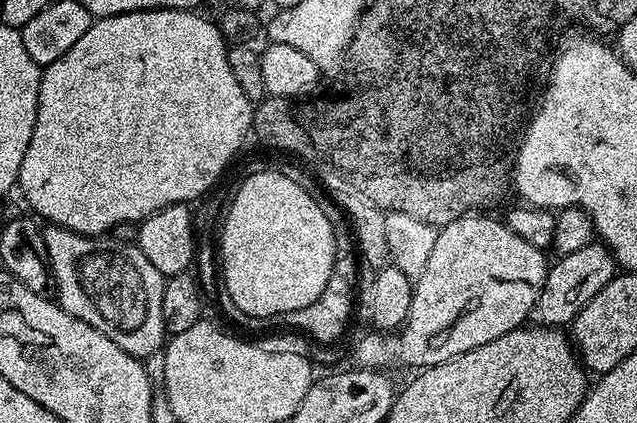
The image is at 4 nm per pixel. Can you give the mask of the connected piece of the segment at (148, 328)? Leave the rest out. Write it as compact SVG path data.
M47 225L43 227L43 240L45 241L45 249L47 250L47 264L51 266L51 278L53 280L53 291L57 296L57 302L60 307L64 307L75 319L84 319L89 325L93 325L93 329L97 329L101 333L105 333L105 337L109 337L109 341L117 341L117 345L121 345L121 349L125 349L125 353L136 357L148 357L160 350L165 343L165 332L163 330L163 314L161 313L161 297L163 296L163 285L165 277L157 269L153 269L153 265L149 265L149 257L145 257L145 253L141 253L141 249L137 245L131 247L127 243L118 243L117 240L111 239L115 237L96 237L94 235L78 235L64 227L56 227Z

